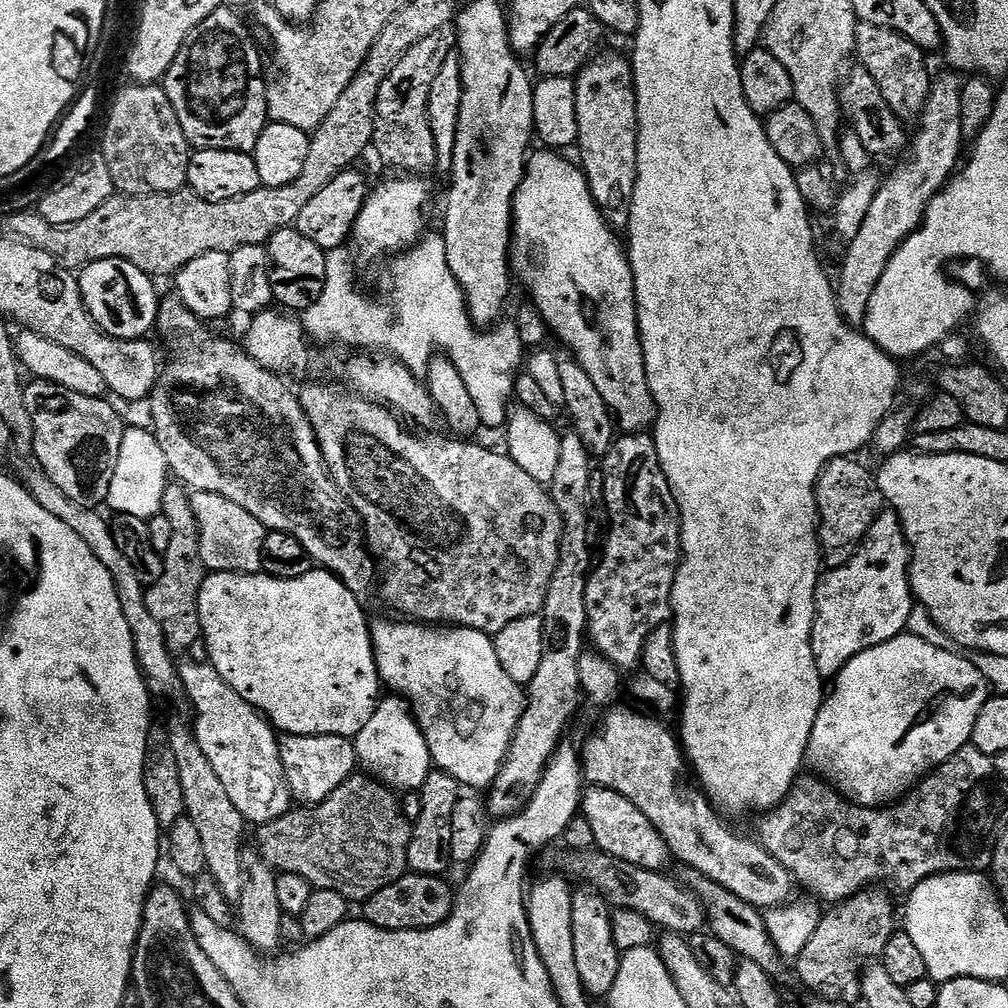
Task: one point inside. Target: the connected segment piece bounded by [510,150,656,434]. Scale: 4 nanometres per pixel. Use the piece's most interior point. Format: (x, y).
(569, 259)

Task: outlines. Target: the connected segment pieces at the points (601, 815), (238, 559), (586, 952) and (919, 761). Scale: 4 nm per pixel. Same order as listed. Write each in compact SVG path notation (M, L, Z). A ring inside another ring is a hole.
M588 786L580 797L580 812L586 822L590 822L599 851L630 866L642 866L642 870L664 872L667 869L670 853L662 834L654 830L650 818L646 818L646 814L642 814L642 810L638 810L638 806L630 802L630 798L622 798L622 794L614 790Z
M192 492L192 509L196 515L196 527L200 529L200 561L209 573L242 572L256 574L261 571L260 550L266 535L263 524L254 518L238 502L222 498L222 494Z
M580 886L573 891L570 922L574 926L574 962L578 966L578 975L582 977L582 986L592 998L606 998L610 990L614 990L614 981L618 978L622 953L614 942L612 913L604 895L595 888Z
M901 634L890 642L882 642L882 646L874 646L862 654L858 654L834 678L833 686L824 697L824 704L820 707L818 718L814 722L814 730L810 734L806 764L817 777L823 778L831 784L845 800L863 808L882 808L908 795L925 776L939 768L954 754L969 747L974 730L974 722L978 722L978 710L988 701L990 689L986 678L978 670L975 659L961 654L956 650L938 650L938 646L930 646L930 642L922 642L922 638Z

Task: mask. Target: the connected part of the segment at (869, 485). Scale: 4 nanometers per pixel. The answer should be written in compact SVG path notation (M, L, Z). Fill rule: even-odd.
M847 456L829 460L816 479L816 515L821 549L825 553L840 552L843 548L851 549L859 544L885 504L873 469Z

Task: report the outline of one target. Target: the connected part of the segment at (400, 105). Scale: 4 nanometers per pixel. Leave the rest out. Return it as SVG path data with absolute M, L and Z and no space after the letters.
M441 33L430 34L430 38L422 38L420 42L410 46L406 54L390 70L390 74L382 82L382 90L378 90L378 102L376 103L376 129L372 135L372 148L380 155L384 164L397 168L400 174L428 174L436 167L436 147L434 146L434 134L430 130L428 121L428 103L430 102L430 85L433 84L438 70L449 63L448 44Z

